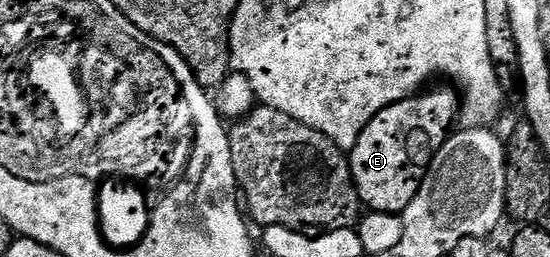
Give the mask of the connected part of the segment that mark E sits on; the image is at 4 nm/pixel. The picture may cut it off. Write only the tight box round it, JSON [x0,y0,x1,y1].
[350,90,461,215]

